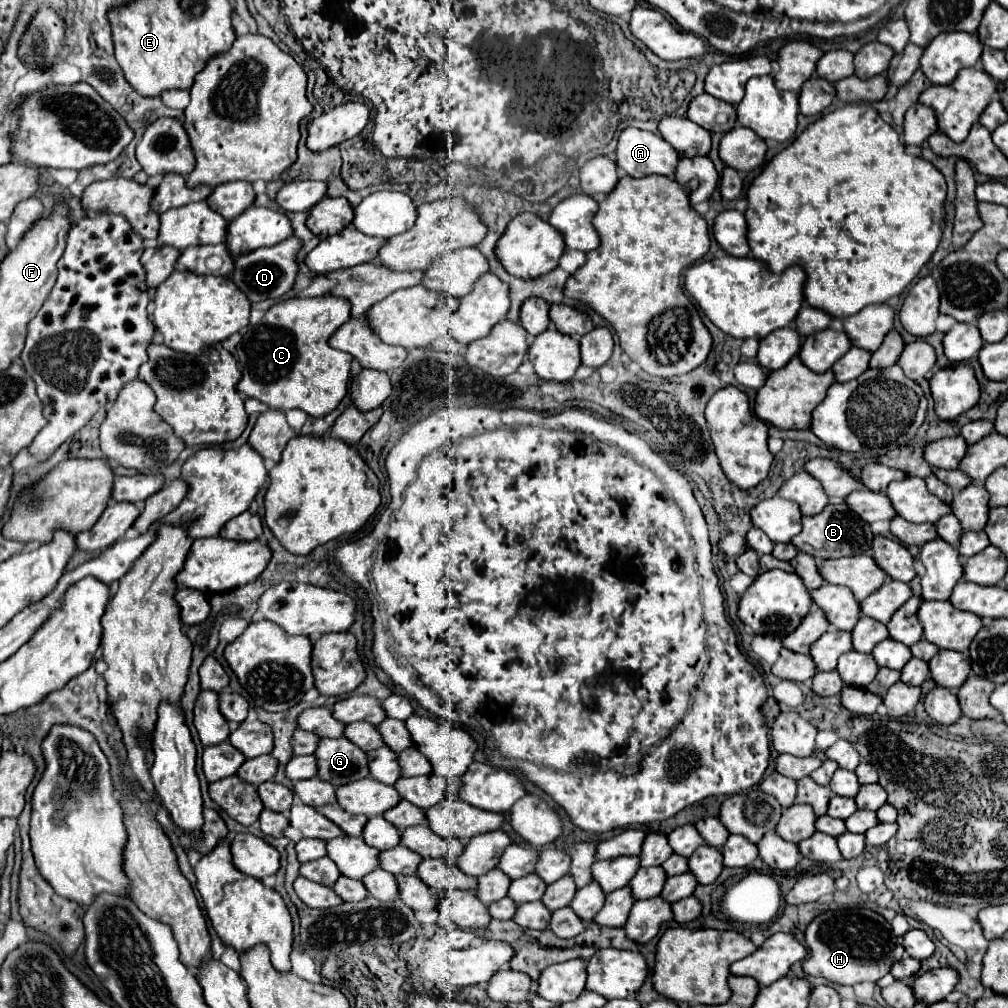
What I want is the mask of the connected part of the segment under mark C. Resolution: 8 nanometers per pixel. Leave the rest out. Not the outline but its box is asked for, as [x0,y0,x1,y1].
[234,294,352,418]

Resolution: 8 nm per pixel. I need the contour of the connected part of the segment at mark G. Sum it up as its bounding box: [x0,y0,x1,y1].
[316,738,368,788]

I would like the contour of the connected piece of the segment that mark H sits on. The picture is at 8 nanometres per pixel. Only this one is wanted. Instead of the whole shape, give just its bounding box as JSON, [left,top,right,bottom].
[802,906,904,986]

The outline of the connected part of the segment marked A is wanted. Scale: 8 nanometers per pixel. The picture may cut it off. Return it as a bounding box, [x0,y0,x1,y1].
[614,128,678,178]

